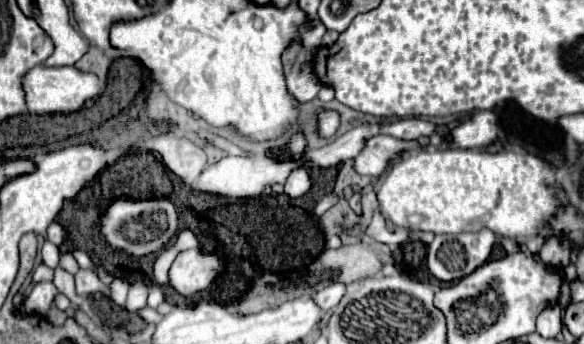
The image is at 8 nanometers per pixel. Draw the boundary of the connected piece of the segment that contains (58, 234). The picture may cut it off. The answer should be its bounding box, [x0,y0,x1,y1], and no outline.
[46,223,66,245]

